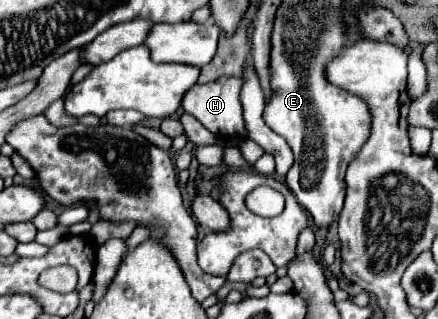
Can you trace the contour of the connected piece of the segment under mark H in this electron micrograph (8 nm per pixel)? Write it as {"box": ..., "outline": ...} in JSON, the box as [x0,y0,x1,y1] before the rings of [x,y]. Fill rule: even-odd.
{"box":[183,77,245,137],"outline":[[[219,77],[217,81],[205,83],[205,85],[195,85],[191,87],[191,91],[187,91],[187,97],[183,97],[183,109],[193,115],[197,121],[201,121],[205,125],[205,129],[209,129],[211,133],[219,133],[223,137],[231,137],[233,135],[245,135],[245,127],[243,127],[243,115],[241,115],[241,101],[239,101],[239,91],[241,91],[241,79],[233,79],[233,77]]]}

